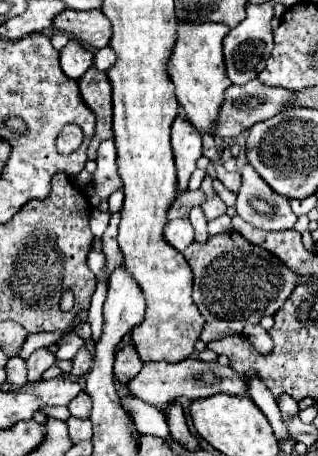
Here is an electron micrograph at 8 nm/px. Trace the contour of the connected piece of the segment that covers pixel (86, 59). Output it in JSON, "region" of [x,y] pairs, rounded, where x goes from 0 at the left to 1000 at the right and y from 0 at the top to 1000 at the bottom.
{"region":[[[217,88],[198,105],[192,105],[192,154],[242,175],[255,162],[267,162],[274,149],[286,149],[292,140],[292,114],[280,114],[267,101],[255,101],[255,92],[242,88]]]}

